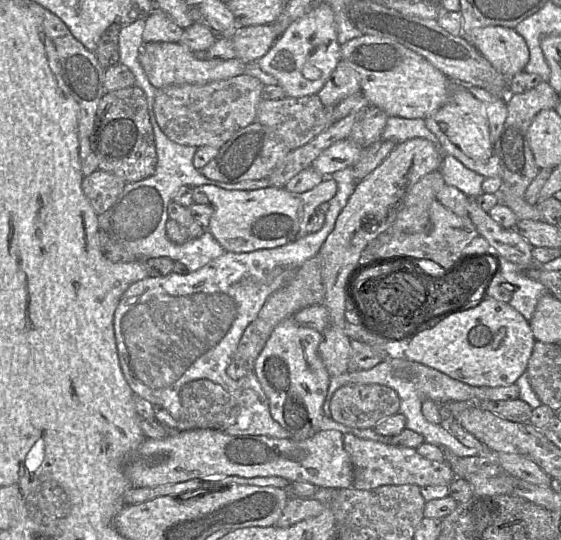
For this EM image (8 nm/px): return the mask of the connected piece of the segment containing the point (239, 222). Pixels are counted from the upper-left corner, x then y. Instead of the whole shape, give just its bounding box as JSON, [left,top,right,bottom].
[201,179,337,253]

